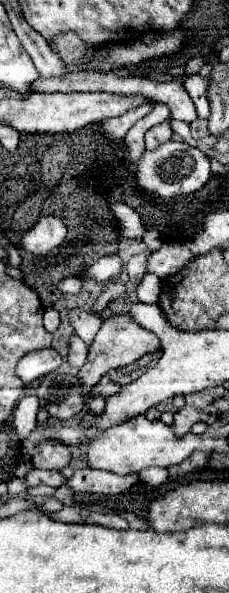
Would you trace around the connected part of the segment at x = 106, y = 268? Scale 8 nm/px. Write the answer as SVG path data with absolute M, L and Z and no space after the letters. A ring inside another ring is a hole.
M113 254L113 256L103 256L103 258L99 258L97 262L93 262L93 264L89 266L89 276L91 276L93 280L107 282L107 280L119 276L121 266L123 266L123 262L121 262L121 258L119 258L117 254Z

